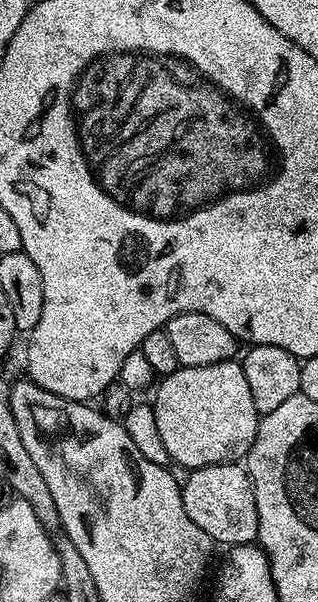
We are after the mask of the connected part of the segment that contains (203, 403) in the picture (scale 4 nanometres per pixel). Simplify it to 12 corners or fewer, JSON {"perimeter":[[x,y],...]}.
{"perimeter":[[240,360],[176,369],[151,399],[170,462],[237,463],[259,414]]}

